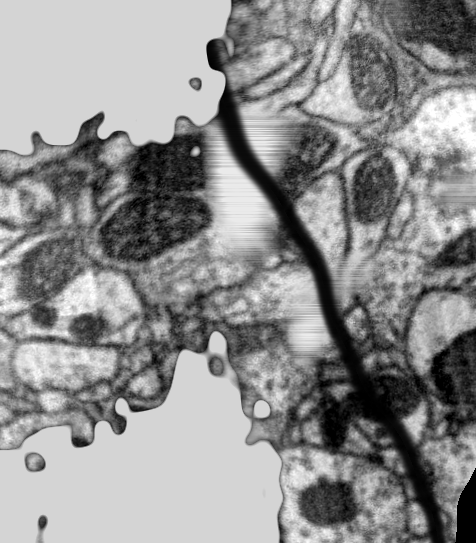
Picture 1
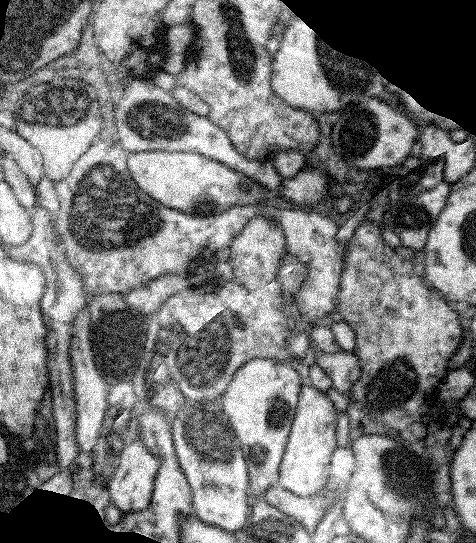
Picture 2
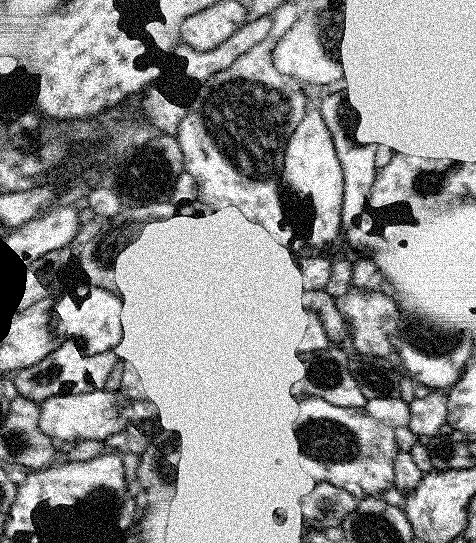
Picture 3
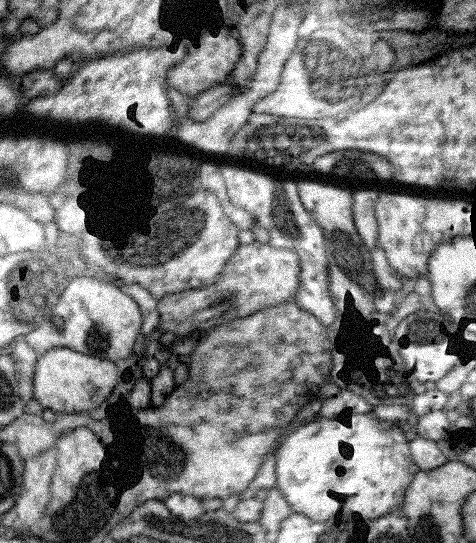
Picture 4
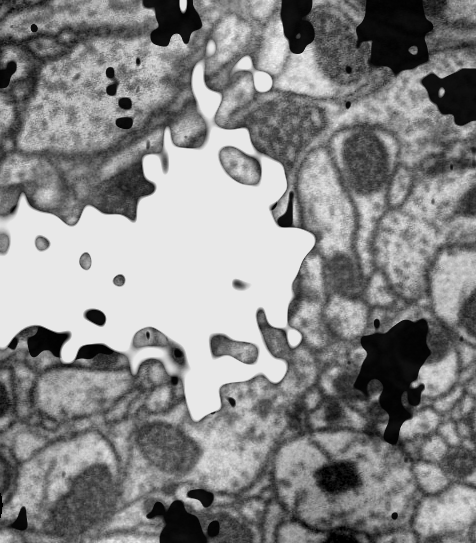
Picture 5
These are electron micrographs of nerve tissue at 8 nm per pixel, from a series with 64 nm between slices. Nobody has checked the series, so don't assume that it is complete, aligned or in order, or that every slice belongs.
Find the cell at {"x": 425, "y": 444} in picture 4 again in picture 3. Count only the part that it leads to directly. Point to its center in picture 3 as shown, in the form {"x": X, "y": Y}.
{"x": 408, "y": 476}

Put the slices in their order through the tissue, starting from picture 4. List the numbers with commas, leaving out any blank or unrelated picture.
4, 5, 1, 2, 3

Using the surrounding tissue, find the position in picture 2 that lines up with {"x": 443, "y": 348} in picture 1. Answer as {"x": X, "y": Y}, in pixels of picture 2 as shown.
{"x": 325, "y": 78}

